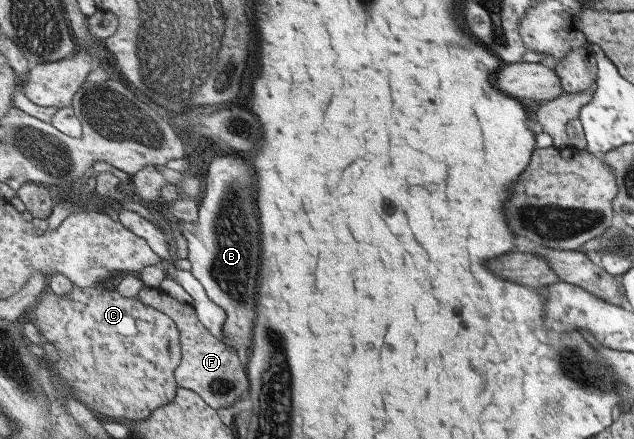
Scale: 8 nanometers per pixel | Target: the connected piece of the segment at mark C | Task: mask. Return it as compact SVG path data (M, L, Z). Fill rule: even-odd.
M114 283L89 288L75 286L69 297L56 294L49 287L45 290L40 303L31 309L28 316L39 327L41 335L61 351L55 369L59 369L59 377L66 381L63 385L71 386L71 393L77 401L83 402L103 420L125 417L138 422L146 420L156 409L176 398L176 369L182 363L182 342L174 318L147 304L139 295L121 295L115 290Z

